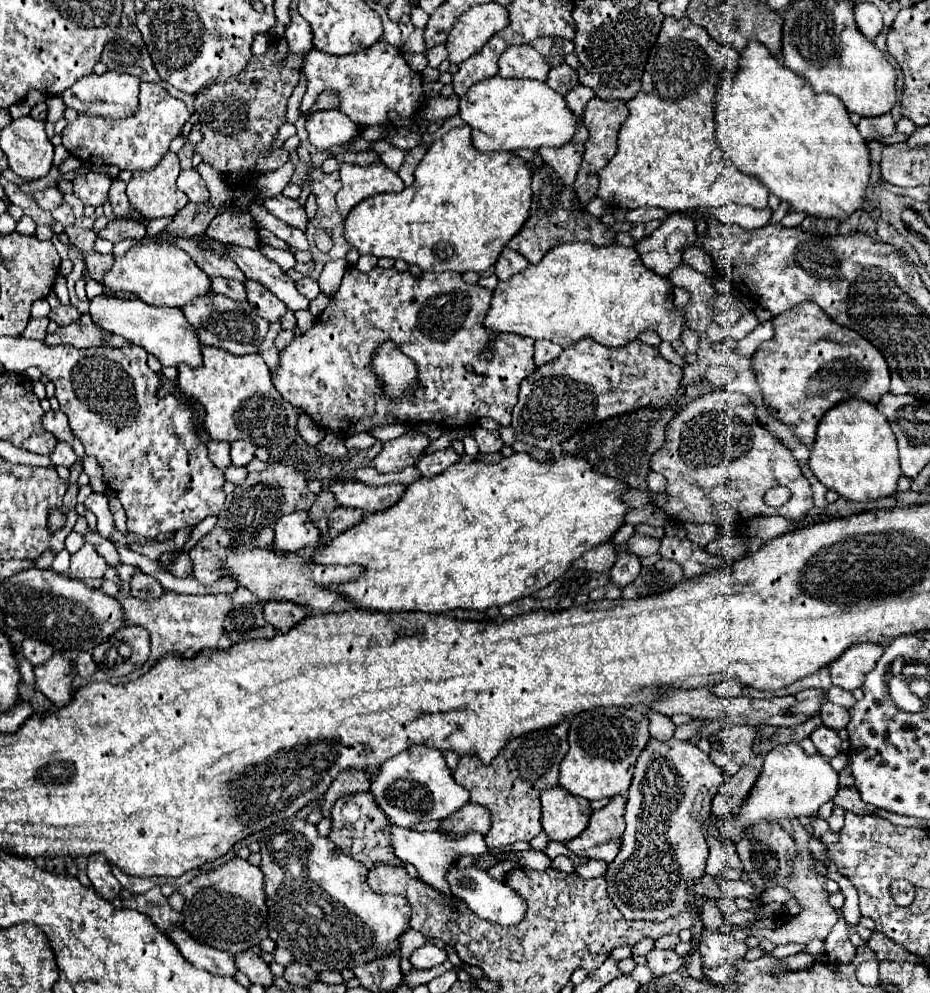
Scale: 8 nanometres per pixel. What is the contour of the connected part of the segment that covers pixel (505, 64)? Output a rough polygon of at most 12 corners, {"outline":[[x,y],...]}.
{"outline":[[533,46],[499,58],[501,78],[547,80],[549,64]]}

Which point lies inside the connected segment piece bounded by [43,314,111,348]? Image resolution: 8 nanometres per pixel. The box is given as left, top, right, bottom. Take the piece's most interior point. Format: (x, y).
(82, 334)

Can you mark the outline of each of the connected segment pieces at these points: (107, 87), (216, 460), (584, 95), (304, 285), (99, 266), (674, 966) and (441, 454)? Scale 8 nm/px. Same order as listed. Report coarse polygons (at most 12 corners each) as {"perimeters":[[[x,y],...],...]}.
{"perimeters":[[[89,74],[61,92],[77,112],[127,118],[139,78]],[[207,442],[209,458],[217,468],[227,468],[229,444]],[[579,84],[565,96],[567,108],[581,116],[595,98],[591,88]],[[303,276],[297,282],[297,290],[313,300],[321,290],[319,284]],[[81,252],[87,274],[97,282],[113,264],[113,254]],[[653,948],[645,958],[655,976],[675,972],[683,960],[675,950]],[[453,448],[425,454],[417,468],[425,478],[459,462]]]}

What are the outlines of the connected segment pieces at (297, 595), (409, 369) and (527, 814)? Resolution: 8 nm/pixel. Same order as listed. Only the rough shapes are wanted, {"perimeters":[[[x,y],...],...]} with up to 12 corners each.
{"perimeters":[[[229,550],[223,574],[261,600],[331,612],[359,566]],[[393,342],[373,360],[391,398],[415,386],[415,364]],[[567,728],[529,732],[453,778],[491,812],[489,848],[531,842],[555,788]]]}

